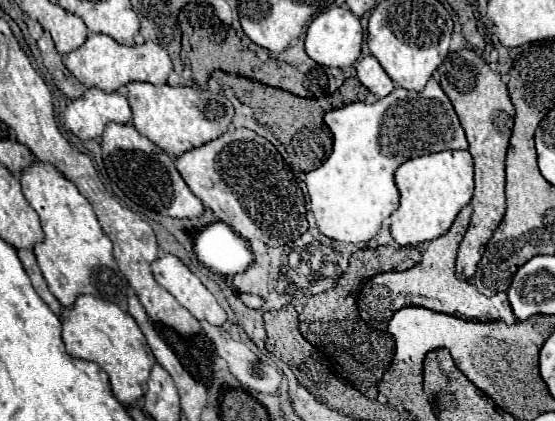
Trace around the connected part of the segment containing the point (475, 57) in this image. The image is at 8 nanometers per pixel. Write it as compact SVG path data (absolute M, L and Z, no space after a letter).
M473 49L449 53L443 65L437 69L435 77L453 103L453 109L469 141L469 153L475 161L475 193L471 199L473 215L461 241L455 265L459 279L471 279L479 259L483 257L487 241L505 215L505 153L513 129L515 109L509 99L507 85L501 81L501 75L493 71Z

